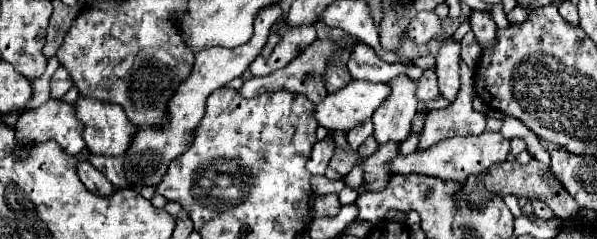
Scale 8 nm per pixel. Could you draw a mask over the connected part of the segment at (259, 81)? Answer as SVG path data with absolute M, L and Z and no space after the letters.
M343 35L339 41L335 39L315 39L307 49L301 51L299 57L295 57L287 67L271 73L271 75L265 75L265 77L251 77L249 81L243 83L243 87L239 89L243 97L255 97L255 95L261 95L265 91L291 91L291 93L303 93L309 97L309 101L313 103L321 103L321 99L325 99L327 95L327 89L325 89L325 71L327 71L327 65L331 61L331 57L335 55L335 51L339 49L347 49L351 51L351 47L355 45L355 37L349 37L349 35Z

